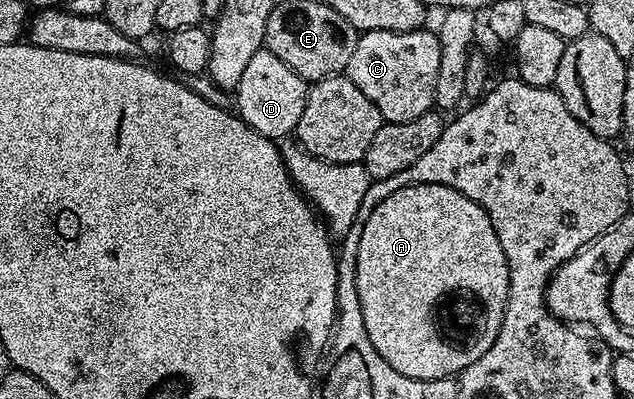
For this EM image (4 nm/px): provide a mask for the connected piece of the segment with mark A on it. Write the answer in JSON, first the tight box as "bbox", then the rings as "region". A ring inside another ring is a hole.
{"bbox":[355,183,509,379],"region":[[[412,183],[403,189],[395,189],[395,193],[391,193],[391,197],[379,201],[379,205],[375,205],[375,209],[371,209],[371,217],[367,217],[367,221],[360,224],[360,229],[355,285],[359,289],[359,305],[363,309],[363,325],[367,329],[367,337],[371,339],[371,345],[375,345],[379,357],[383,357],[383,361],[387,361],[387,365],[391,365],[391,369],[395,369],[395,373],[403,373],[403,377],[412,379],[456,377],[463,369],[467,369],[467,365],[479,361],[479,357],[483,357],[483,353],[487,353],[487,349],[491,349],[491,345],[499,333],[509,296],[507,257],[503,253],[503,245],[499,245],[499,237],[485,210],[463,193],[459,193],[447,185]]]}

